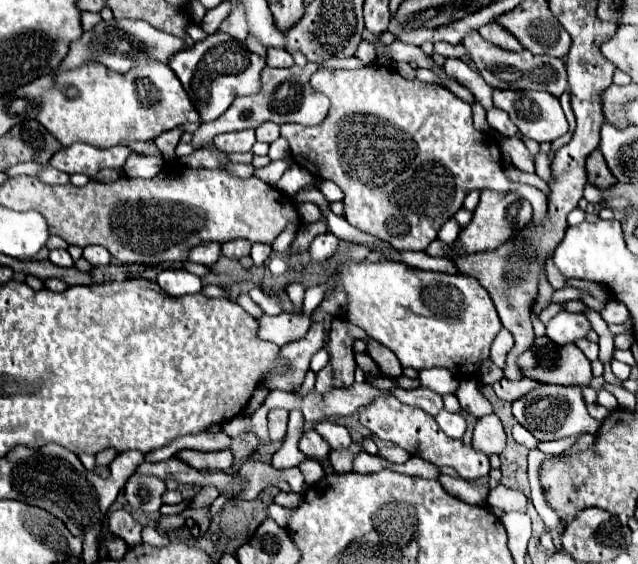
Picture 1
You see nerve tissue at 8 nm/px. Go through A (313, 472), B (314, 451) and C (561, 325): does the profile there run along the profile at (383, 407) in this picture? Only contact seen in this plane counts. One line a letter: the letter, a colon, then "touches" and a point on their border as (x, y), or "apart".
A: apart
B: apart
C: apart

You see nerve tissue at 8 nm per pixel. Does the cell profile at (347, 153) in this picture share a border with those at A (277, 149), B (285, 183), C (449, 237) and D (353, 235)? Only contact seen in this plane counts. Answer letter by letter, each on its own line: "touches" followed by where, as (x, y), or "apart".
A: touches (288, 145)
B: touches (305, 169)
C: touches (442, 225)
D: touches (364, 231)

